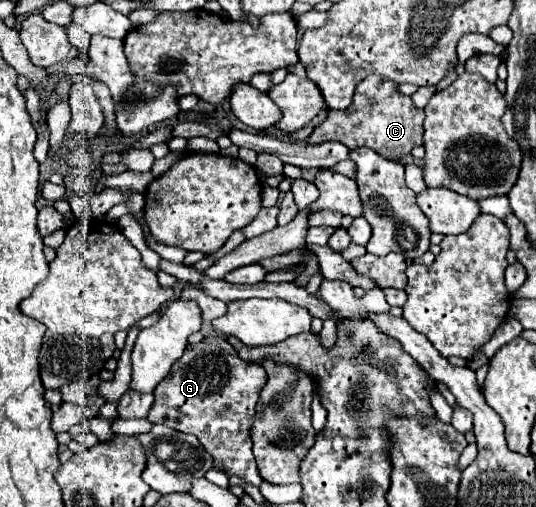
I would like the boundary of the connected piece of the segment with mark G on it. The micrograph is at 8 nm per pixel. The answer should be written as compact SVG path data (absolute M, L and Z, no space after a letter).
M208 336L200 344L190 344L184 356L170 368L168 376L154 390L154 404L148 412L152 424L164 424L178 432L194 434L206 452L212 454L214 466L224 466L228 476L240 476L260 486L262 478L256 470L250 428L254 422L254 406L266 384L262 364L246 364L224 336Z

